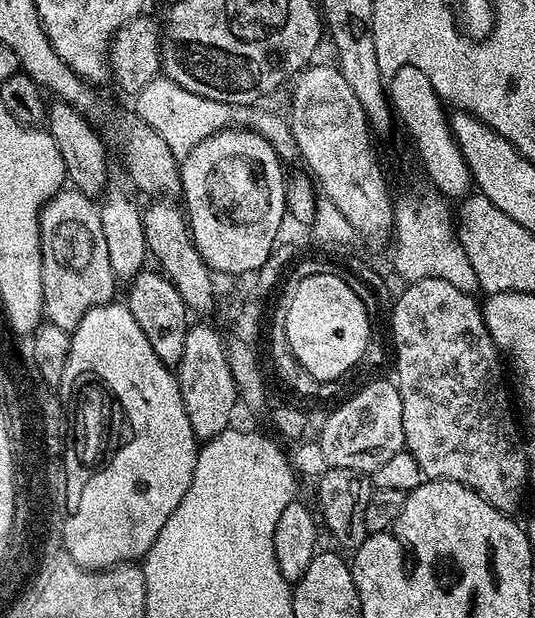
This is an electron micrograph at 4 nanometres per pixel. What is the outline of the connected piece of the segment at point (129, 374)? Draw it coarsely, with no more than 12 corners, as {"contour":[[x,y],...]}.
{"contour":[[123,301],[71,331],[82,568],[143,559],[194,480],[175,373]]}

